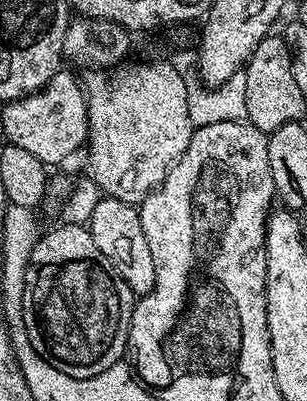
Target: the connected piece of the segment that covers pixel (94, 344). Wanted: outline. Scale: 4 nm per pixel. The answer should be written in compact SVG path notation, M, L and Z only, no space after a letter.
M69 221L63 224L63 227L52 228L47 235L45 232L30 251L22 290L22 324L26 326L36 353L40 353L48 365L56 365L60 373L87 379L104 373L104 369L127 354L128 329L136 296L118 276L116 269L112 269L108 257L96 249L96 241L92 241L89 230L83 224Z

